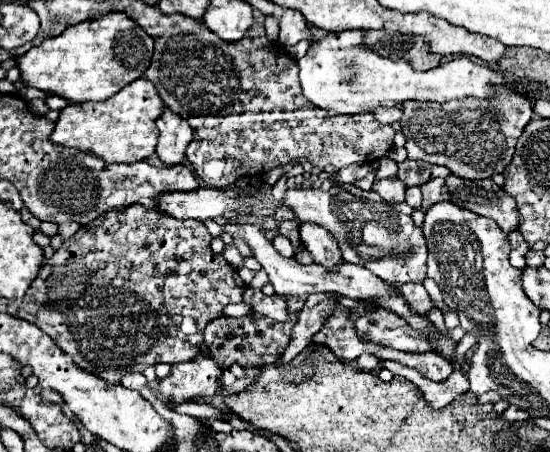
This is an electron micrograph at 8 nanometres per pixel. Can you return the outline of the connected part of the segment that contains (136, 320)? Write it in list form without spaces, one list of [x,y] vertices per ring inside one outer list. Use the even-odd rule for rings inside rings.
[[[140,204],[130,206],[128,210],[110,210],[108,214],[102,214],[100,218],[96,218],[90,226],[80,228],[70,240],[66,240],[62,244],[60,250],[54,252],[54,256],[42,266],[40,274],[36,276],[36,280],[32,282],[32,286],[28,288],[24,298],[16,304],[18,306],[16,316],[36,324],[48,336],[52,336],[52,340],[60,346],[60,350],[66,352],[78,368],[82,368],[82,370],[86,370],[94,376],[100,376],[102,380],[106,380],[110,384],[118,384],[120,378],[124,376],[124,372],[144,372],[146,366],[156,366],[160,362],[164,362],[164,364],[188,362],[206,348],[204,338],[202,338],[202,332],[204,332],[206,324],[214,318],[220,318],[226,304],[242,302],[242,294],[244,294],[244,282],[238,276],[236,268],[232,264],[228,264],[222,254],[214,254],[210,250],[210,240],[212,240],[212,236],[200,220],[168,218],[168,214],[157,208],[145,209]]]

